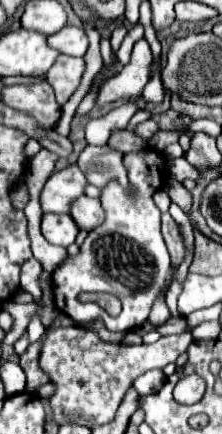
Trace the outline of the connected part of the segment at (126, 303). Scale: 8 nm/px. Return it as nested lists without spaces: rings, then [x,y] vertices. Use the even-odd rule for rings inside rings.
[[[146,148],[142,152],[124,154],[124,164],[126,164],[130,182],[136,188],[136,194],[128,196],[116,180],[110,180],[110,184],[106,184],[106,188],[100,190],[100,202],[102,202],[102,208],[106,212],[104,222],[98,228],[88,232],[88,236],[86,236],[86,240],[80,246],[76,256],[68,254],[64,258],[64,262],[58,264],[52,270],[52,292],[54,292],[56,308],[60,312],[68,314],[76,324],[90,324],[94,320],[102,320],[104,326],[108,330],[114,330],[114,332],[132,330],[132,328],[138,328],[140,324],[144,324],[144,320],[150,314],[150,308],[152,308],[154,300],[158,298],[158,294],[162,292],[164,286],[174,282],[174,276],[176,276],[174,268],[170,266],[170,256],[168,256],[168,250],[166,250],[166,244],[164,244],[164,238],[162,238],[162,232],[160,232],[160,210],[156,208],[156,204],[152,200],[152,194],[156,190],[160,190],[168,179],[169,172],[166,171],[166,158],[164,158],[162,152]],[[80,292],[110,292],[110,294],[114,294],[122,302],[120,316],[112,318],[104,310],[84,312],[84,304],[78,300]]]

